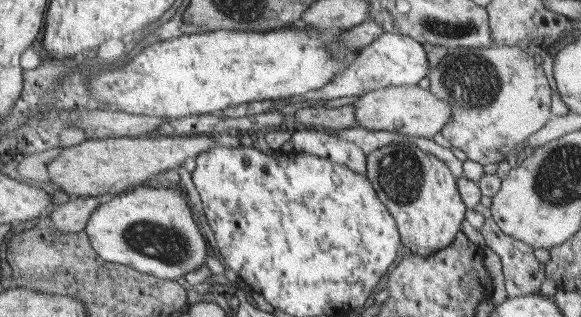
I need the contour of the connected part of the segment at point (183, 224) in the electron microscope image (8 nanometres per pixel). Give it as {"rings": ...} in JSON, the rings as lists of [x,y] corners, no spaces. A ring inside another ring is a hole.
{"rings":[[[148,184],[121,195],[107,197],[94,211],[84,232],[91,239],[94,251],[103,260],[122,263],[123,266],[133,267],[137,271],[147,272],[147,275],[155,275],[160,279],[183,281],[183,276],[187,276],[187,273],[198,271],[205,266],[205,259],[208,258],[207,243],[203,235],[197,231],[197,225],[193,221],[191,209],[187,205],[185,192],[181,186],[163,188]]]}

